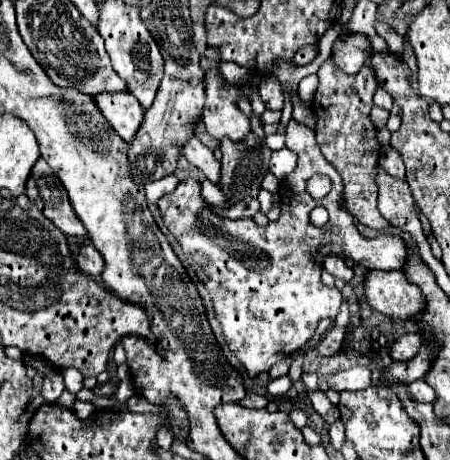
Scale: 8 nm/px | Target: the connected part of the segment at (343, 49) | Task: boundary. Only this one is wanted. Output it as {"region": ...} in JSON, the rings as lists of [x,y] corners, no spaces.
{"region":[[[351,35],[345,41],[335,41],[331,57],[345,73],[353,75],[365,65],[365,59],[369,59],[371,53],[371,39],[367,35]]]}

